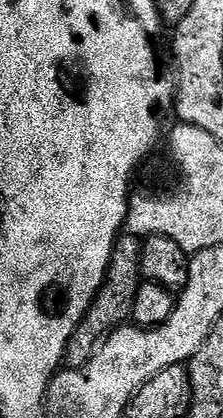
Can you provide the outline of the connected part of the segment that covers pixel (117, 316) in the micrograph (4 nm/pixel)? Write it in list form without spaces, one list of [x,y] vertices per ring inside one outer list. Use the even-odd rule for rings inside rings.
[[[129,235],[119,236],[114,244],[110,266],[106,272],[104,283],[84,319],[76,327],[72,339],[66,348],[64,358],[65,368],[79,369],[89,363],[94,357],[98,346],[110,336],[116,329],[121,329],[133,318],[134,304],[136,303],[136,291],[142,286],[142,241]]]

